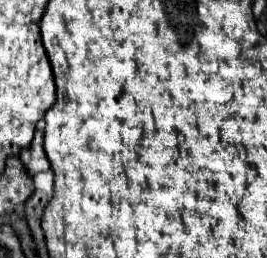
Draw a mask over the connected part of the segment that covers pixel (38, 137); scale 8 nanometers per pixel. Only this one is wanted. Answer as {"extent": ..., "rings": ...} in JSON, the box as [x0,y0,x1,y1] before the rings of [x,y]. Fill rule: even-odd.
{"extent":[20,123,50,175],"rings":[[[42,123],[36,129],[34,141],[26,149],[20,151],[20,159],[26,165],[30,175],[36,175],[40,171],[48,171],[50,169],[50,161],[48,161],[48,157],[44,153],[44,129],[42,129]]]}

